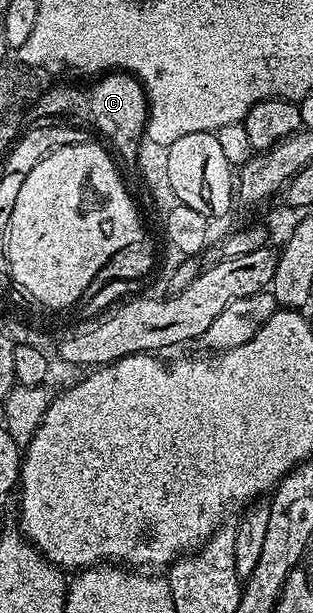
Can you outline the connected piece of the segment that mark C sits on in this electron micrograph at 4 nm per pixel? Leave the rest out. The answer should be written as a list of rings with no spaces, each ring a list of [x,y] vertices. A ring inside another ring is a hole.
[[[111,72],[96,80],[99,81],[89,86],[57,84],[50,87],[32,103],[30,119],[32,116],[35,122],[65,119],[87,126],[91,124],[111,142],[110,147],[124,164],[122,167],[136,169],[140,142],[146,137],[147,129],[147,96],[143,85],[130,73],[124,72]],[[61,116],[65,118],[59,118]]]

